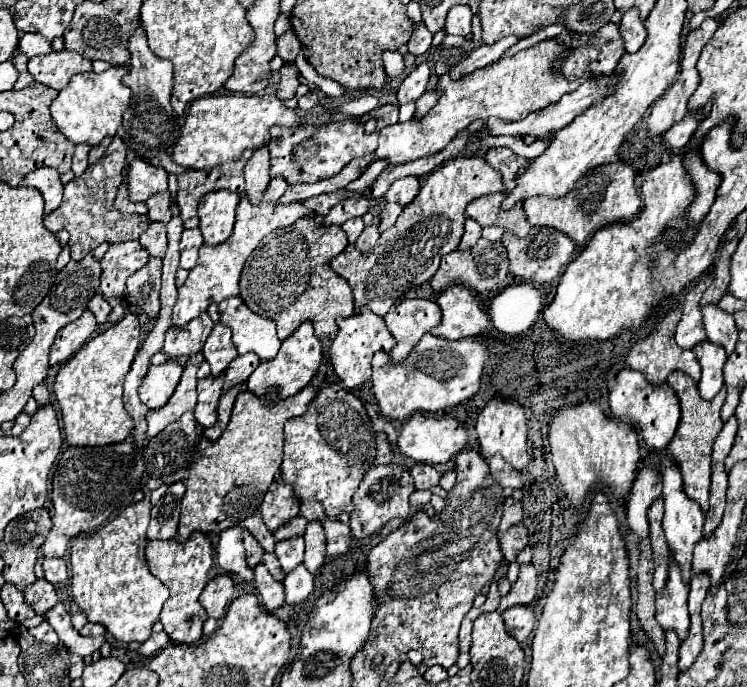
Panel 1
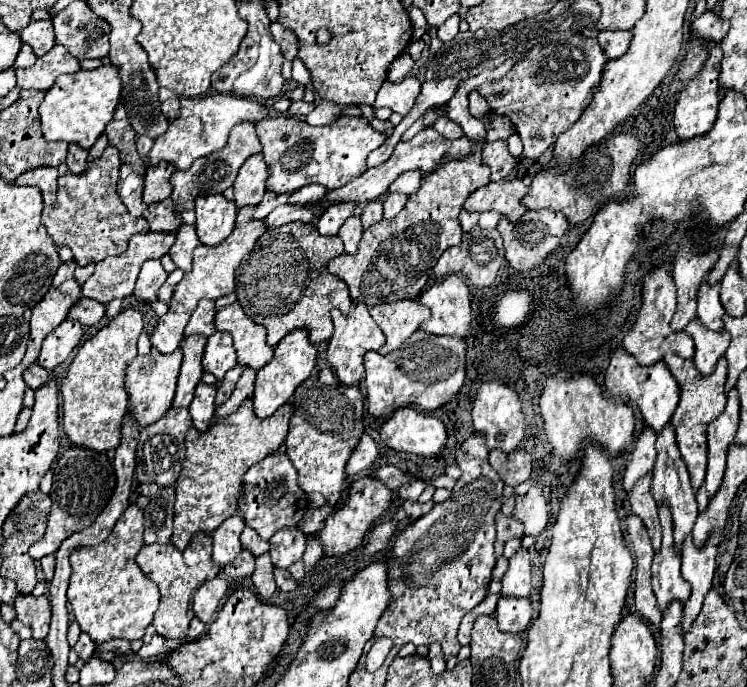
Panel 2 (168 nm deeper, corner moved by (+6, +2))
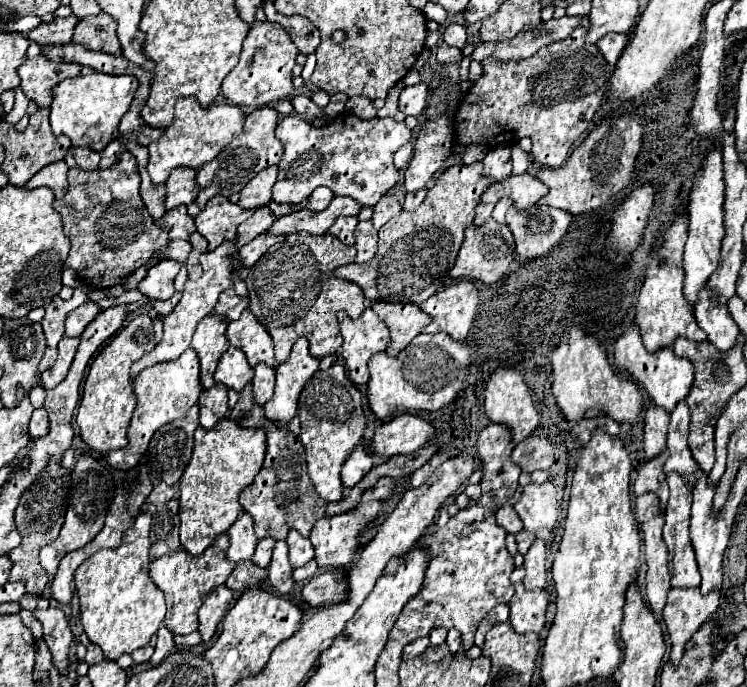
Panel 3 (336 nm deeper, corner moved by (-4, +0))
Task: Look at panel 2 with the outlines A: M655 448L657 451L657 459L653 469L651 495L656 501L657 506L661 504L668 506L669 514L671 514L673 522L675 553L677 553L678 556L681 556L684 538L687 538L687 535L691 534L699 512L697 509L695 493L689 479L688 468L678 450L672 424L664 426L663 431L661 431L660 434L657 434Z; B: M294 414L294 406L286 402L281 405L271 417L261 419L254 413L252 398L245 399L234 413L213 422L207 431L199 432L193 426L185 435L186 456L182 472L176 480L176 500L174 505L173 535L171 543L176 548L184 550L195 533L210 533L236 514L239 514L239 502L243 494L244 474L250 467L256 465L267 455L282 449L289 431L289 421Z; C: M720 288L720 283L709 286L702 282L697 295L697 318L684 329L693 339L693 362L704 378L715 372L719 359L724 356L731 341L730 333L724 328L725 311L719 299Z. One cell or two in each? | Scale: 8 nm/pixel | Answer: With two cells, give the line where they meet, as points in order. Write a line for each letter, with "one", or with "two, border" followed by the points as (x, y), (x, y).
A: one
B: one
C: two, border (696, 318), (709, 329), (720, 332), (724, 331)

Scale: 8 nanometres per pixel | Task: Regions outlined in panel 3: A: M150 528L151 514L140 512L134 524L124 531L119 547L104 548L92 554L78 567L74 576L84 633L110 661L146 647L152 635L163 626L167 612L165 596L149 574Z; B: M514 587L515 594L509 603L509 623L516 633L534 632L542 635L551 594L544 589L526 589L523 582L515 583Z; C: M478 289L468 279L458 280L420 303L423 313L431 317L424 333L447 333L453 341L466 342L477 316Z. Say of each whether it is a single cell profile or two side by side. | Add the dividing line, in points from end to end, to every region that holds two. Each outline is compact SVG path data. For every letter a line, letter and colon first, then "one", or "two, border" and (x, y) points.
A: one
B: one
C: one

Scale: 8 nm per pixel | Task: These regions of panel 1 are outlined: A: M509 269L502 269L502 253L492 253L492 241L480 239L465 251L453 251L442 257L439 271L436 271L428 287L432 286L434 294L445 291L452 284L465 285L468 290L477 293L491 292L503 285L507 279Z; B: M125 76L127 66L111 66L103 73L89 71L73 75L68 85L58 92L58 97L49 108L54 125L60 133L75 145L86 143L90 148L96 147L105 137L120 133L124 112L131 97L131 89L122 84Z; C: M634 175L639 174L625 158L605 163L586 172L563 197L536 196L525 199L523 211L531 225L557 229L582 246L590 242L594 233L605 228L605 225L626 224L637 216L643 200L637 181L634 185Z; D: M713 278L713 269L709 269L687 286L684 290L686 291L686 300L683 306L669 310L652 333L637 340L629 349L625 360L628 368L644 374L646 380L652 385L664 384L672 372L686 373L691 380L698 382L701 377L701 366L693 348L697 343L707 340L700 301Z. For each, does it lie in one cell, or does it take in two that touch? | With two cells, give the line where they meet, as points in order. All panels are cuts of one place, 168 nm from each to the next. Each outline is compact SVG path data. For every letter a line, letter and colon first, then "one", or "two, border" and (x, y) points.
A: one
B: one
C: one
D: two, border (681, 308), (680, 317), (676, 321), (674, 339), (680, 347), (692, 349)

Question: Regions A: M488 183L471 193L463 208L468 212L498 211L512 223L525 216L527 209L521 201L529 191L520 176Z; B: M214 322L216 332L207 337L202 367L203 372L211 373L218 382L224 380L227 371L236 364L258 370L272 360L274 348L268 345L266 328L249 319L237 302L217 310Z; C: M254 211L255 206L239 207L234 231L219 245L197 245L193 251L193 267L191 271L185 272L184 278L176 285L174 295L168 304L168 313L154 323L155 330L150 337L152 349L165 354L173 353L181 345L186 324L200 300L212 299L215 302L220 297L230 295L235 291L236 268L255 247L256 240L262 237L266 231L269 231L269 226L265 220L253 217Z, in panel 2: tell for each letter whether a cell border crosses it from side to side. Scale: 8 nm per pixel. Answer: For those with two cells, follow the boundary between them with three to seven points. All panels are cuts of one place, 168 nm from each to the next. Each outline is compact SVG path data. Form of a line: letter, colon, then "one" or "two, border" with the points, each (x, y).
A: one
B: two, border (216, 330), (225, 330), (232, 337), (232, 346), (235, 350), (237, 363)
C: one

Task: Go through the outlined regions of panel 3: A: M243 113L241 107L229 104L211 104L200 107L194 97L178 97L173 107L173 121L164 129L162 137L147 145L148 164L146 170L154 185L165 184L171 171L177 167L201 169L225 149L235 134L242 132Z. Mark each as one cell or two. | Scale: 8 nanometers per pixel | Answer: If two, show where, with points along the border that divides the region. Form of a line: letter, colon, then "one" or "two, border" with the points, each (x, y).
A: one

